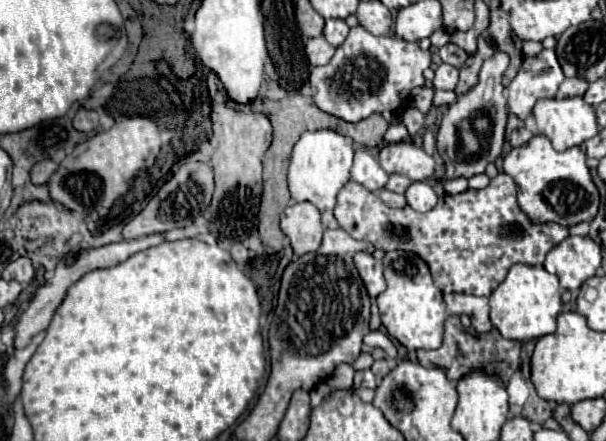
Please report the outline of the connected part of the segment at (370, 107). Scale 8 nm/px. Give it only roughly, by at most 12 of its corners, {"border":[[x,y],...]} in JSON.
{"border":[[362,26],[310,72],[322,112],[392,122],[432,54]]}

